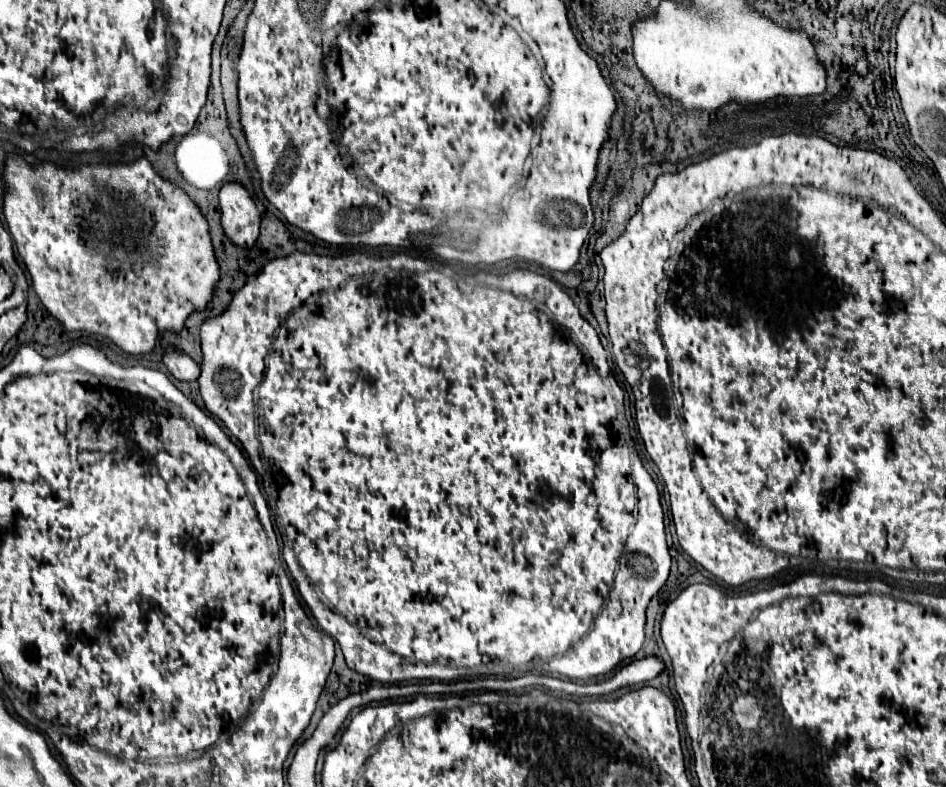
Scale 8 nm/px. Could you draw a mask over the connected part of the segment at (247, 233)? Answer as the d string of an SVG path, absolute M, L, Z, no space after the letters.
M226 182L220 190L222 228L240 246L252 246L258 238L262 214L256 200L240 182Z

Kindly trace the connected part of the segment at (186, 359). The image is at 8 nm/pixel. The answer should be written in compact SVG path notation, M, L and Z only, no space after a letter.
M172 346L168 348L168 352L164 356L164 364L166 364L168 372L180 382L194 382L200 376L200 366L190 356L176 352Z

